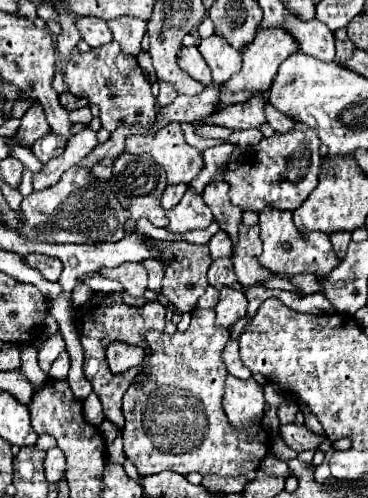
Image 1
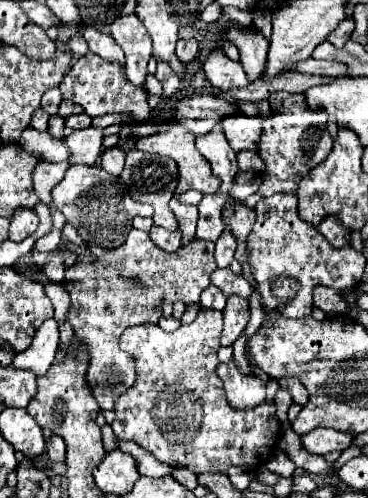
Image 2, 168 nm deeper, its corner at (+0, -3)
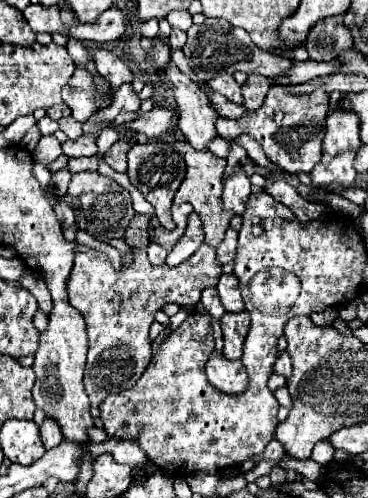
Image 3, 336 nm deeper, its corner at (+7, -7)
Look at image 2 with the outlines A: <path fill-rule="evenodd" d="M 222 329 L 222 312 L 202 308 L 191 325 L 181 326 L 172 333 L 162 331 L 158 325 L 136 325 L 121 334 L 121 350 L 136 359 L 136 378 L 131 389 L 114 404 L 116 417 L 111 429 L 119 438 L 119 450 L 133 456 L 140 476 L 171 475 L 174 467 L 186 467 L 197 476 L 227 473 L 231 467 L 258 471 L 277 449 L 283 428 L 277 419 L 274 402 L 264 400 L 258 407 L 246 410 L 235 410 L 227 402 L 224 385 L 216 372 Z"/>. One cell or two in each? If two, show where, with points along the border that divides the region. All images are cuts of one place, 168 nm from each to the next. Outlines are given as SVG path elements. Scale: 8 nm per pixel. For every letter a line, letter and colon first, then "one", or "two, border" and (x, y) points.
A: two, border (119, 440), (131, 440), (150, 452), (161, 462), (165, 462), (172, 467)

